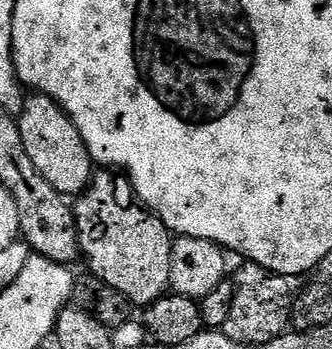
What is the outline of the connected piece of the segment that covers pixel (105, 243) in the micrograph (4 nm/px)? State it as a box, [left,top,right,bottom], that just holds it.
[74,169,172,309]

